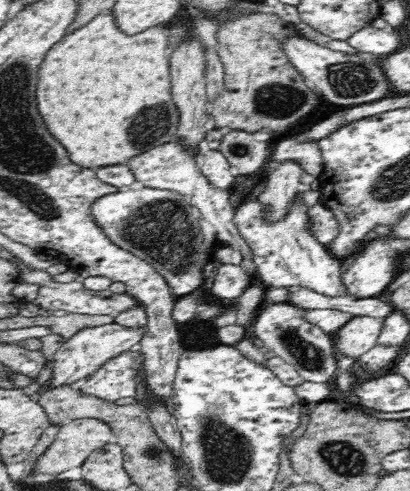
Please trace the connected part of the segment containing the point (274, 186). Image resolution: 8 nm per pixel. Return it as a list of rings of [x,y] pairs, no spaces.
[[[284,160],[281,165],[269,175],[266,179],[266,184],[261,190],[261,193],[256,197],[259,203],[266,205],[268,210],[264,213],[264,219],[266,221],[279,221],[287,215],[289,207],[293,205],[293,199],[295,195],[302,191],[302,185],[300,183],[300,177],[303,175],[304,169],[293,160]]]

